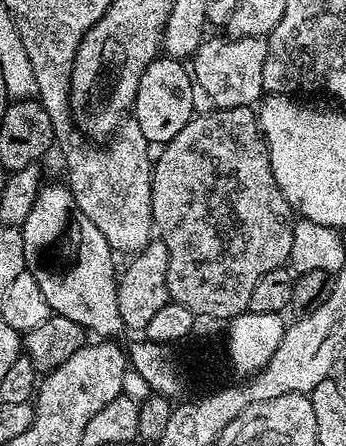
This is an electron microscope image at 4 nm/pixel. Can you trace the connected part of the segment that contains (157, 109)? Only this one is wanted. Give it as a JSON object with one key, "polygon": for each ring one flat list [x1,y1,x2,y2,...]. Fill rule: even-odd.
{"polygon":[[172,58,155,59,143,72,131,116,137,121,139,130,143,130,143,138,147,138,150,145,169,144,171,138,175,138,175,134,179,134,179,130,183,130,183,126,193,119,195,113,191,102,191,86,194,82,190,69,182,61]]}

